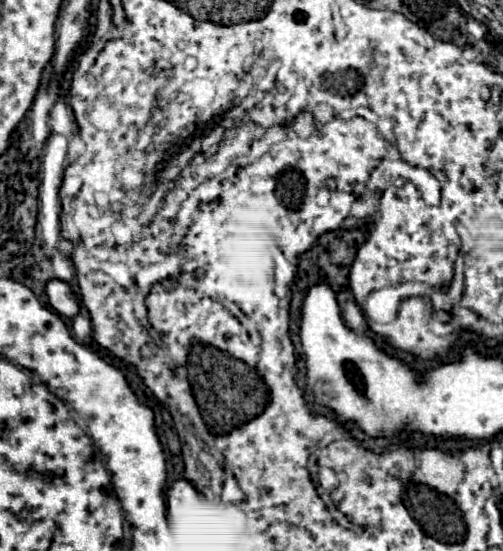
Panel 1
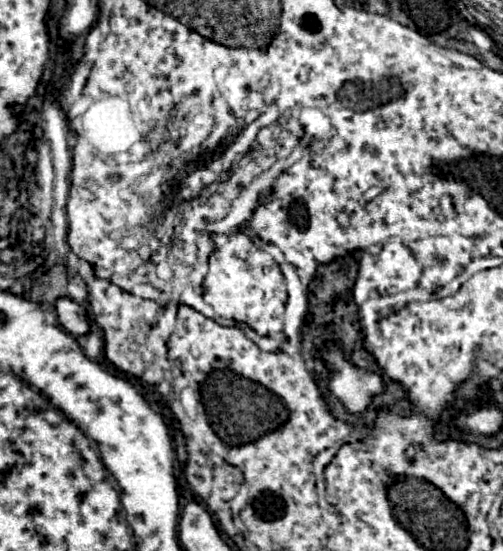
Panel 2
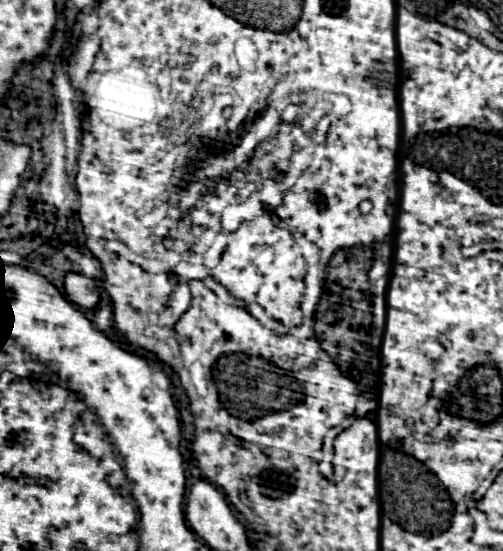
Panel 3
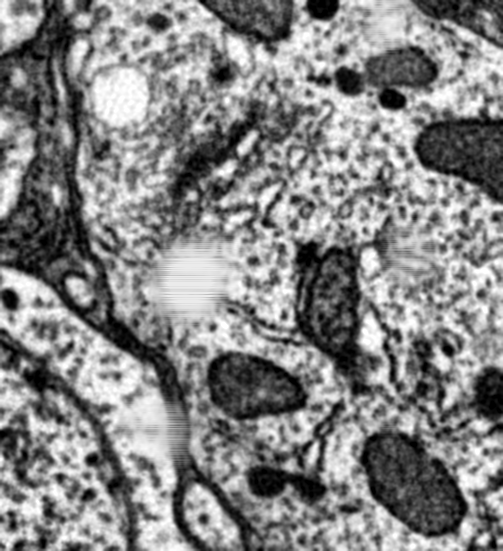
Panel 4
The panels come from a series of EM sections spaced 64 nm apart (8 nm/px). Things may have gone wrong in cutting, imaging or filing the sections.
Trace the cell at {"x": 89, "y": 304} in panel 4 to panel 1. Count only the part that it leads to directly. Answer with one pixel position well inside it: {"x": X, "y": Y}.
{"x": 60, "y": 295}

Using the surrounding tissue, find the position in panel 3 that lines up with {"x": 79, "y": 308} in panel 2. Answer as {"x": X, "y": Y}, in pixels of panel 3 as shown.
{"x": 86, "y": 282}

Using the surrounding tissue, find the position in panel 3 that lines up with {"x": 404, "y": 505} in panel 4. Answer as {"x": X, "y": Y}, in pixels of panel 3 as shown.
{"x": 391, "y": 505}

